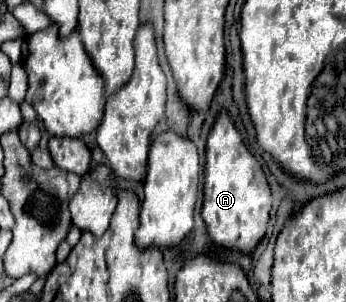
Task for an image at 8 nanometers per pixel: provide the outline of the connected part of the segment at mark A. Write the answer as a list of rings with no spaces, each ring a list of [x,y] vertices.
[[[221,112],[207,138],[207,162],[203,180],[203,220],[209,238],[227,248],[251,254],[267,234],[271,212],[271,190],[261,164],[247,150],[227,112]]]

